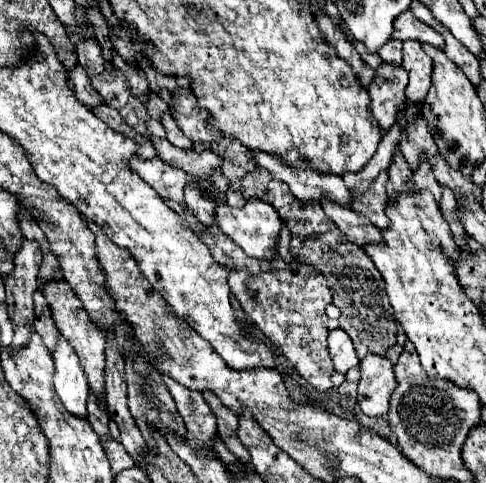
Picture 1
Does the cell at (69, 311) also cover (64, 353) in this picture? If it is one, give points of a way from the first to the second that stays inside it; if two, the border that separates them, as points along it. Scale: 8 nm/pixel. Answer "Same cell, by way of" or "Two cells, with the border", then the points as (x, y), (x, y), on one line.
Two cells, with the border (60, 335), (65, 336), (66, 340), (76, 351), (80, 364), (86, 373), (89, 389)

